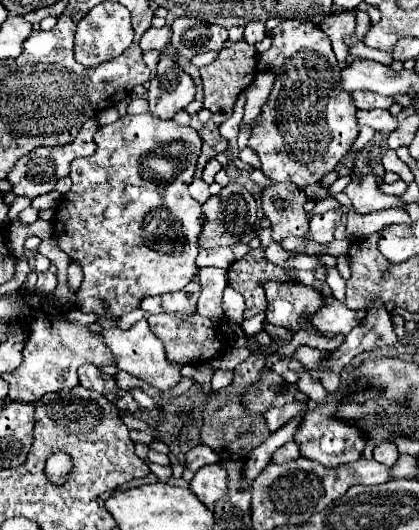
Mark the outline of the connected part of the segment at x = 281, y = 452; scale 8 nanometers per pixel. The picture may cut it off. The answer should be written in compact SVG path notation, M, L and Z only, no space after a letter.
M288 442L288 444L284 444L282 448L278 448L276 452L274 452L274 456L272 456L272 462L276 462L276 464L282 464L282 462L286 462L286 460L294 460L294 458L298 458L300 456L300 450L298 450L298 446L294 444L294 442Z

